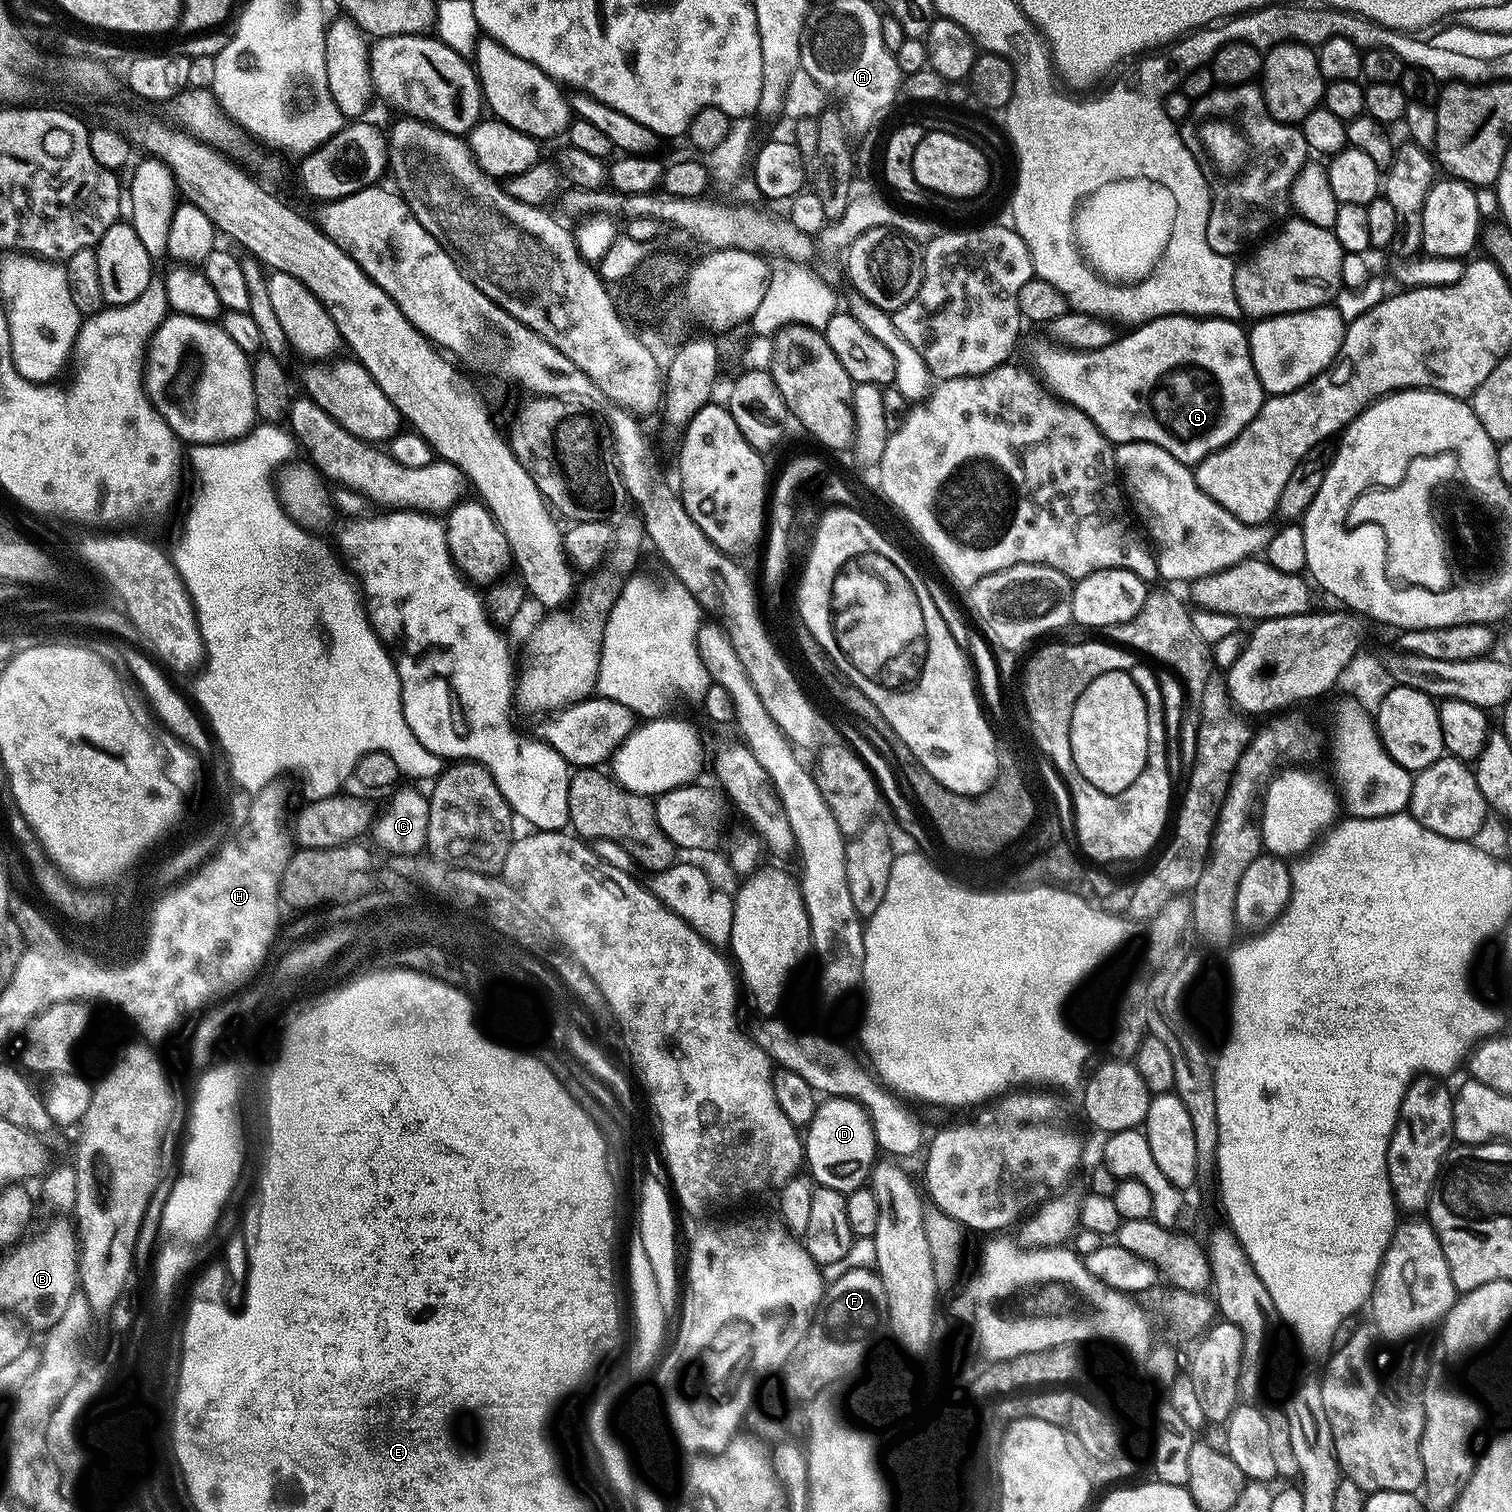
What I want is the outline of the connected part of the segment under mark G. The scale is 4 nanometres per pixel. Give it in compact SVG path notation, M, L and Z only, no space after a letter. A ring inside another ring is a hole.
M1159 316L1098 350L1078 352L1056 342L1040 344L1032 352L1032 360L1044 388L1057 400L1090 417L1113 445L1153 443L1169 451L1178 462L1195 466L1211 452L1225 448L1256 417L1266 399L1254 370L1248 332L1240 326L1237 321L1219 318Z

